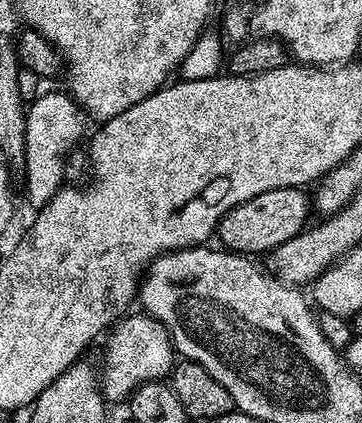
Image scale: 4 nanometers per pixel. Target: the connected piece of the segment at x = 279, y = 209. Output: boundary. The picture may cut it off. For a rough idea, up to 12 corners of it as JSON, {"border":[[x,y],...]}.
{"border":[[276,188],[235,206],[222,245],[268,254],[306,227],[311,200]]}

